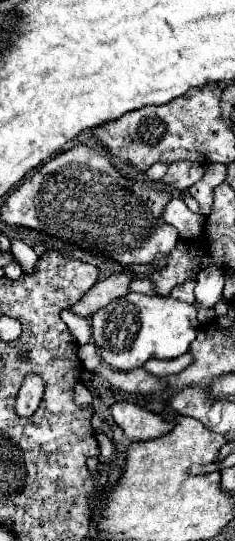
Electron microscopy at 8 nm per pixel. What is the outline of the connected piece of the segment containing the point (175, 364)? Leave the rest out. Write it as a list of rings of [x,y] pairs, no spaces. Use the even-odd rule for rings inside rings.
[[[186,352],[186,354],[182,354],[180,358],[176,358],[176,360],[166,360],[166,362],[158,362],[158,360],[150,360],[146,366],[144,366],[144,370],[148,370],[150,374],[154,374],[154,376],[170,376],[170,374],[178,374],[180,370],[184,370],[186,366],[190,366],[194,362],[194,356],[190,354],[190,352]]]

